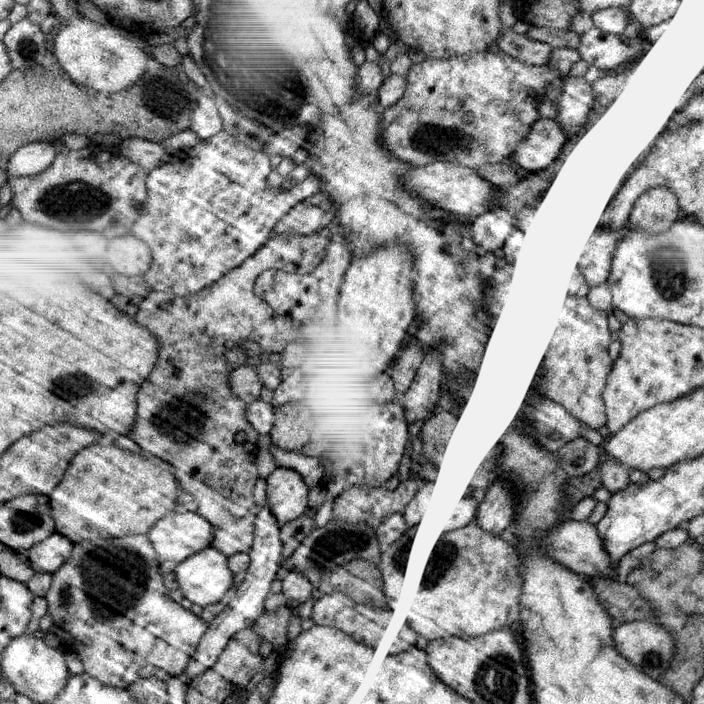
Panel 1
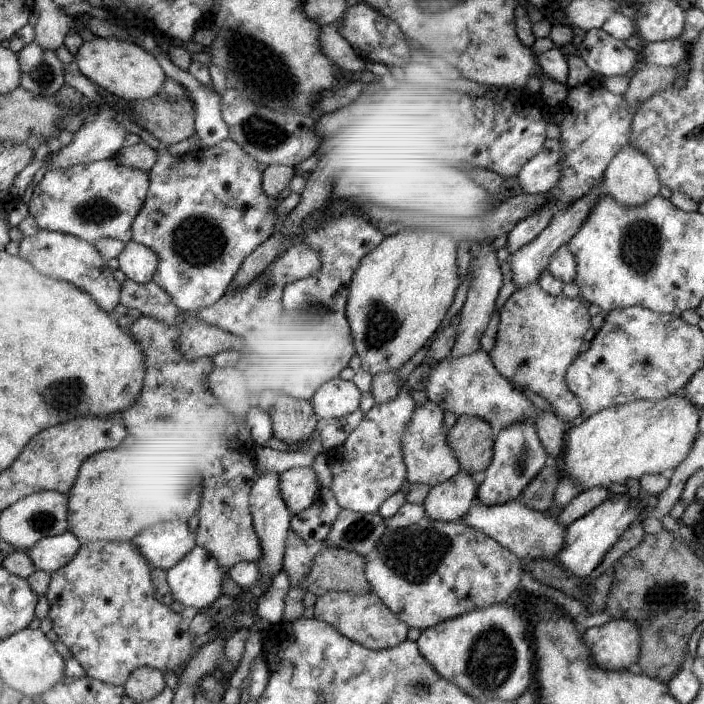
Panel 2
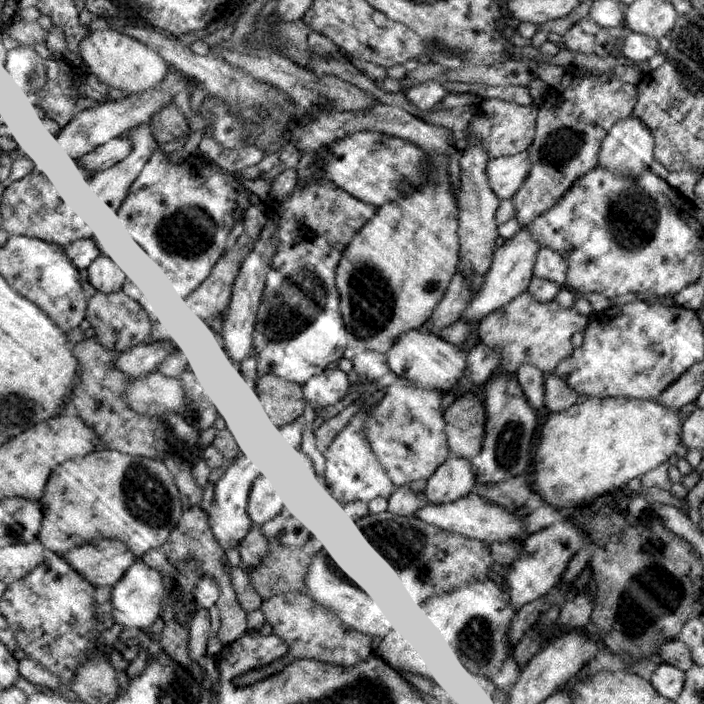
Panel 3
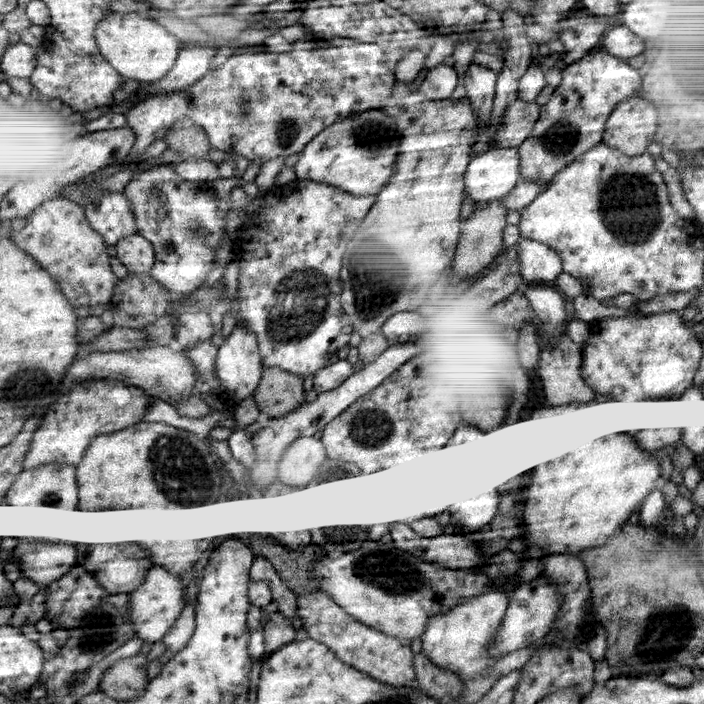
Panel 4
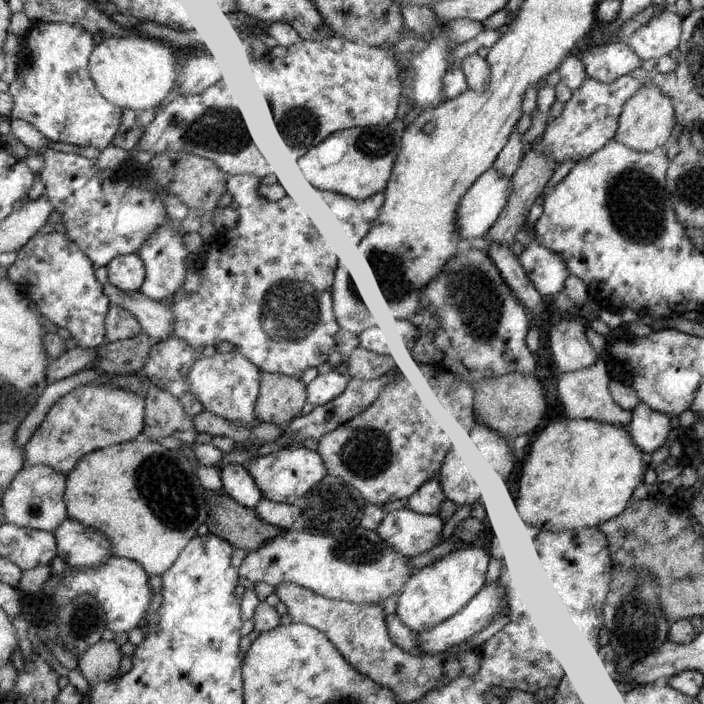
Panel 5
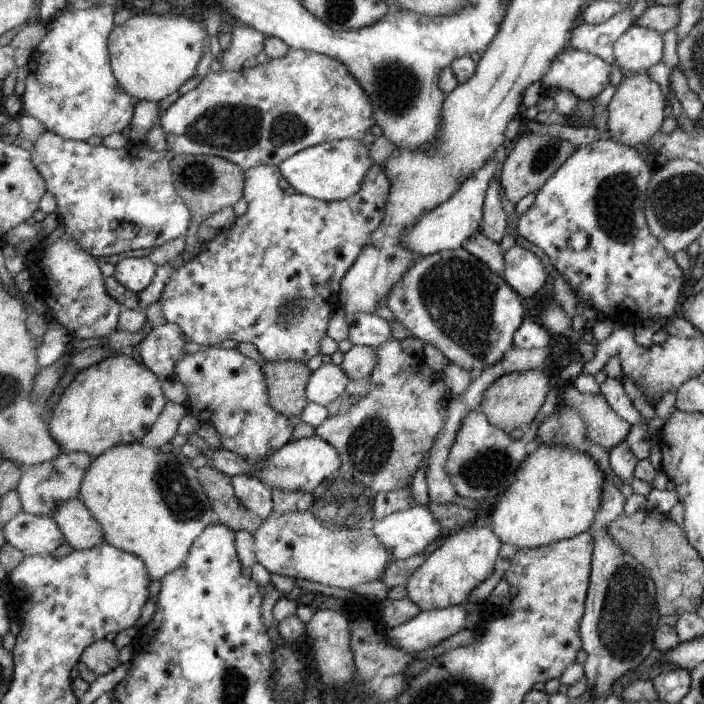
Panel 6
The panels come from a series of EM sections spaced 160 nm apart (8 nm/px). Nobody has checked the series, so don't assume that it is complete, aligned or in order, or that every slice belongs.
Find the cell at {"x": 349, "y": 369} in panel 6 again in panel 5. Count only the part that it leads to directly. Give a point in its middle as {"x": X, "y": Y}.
{"x": 362, "y": 364}

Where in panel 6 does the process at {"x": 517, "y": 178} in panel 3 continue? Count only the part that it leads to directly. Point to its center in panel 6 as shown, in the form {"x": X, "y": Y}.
{"x": 448, "y": 227}

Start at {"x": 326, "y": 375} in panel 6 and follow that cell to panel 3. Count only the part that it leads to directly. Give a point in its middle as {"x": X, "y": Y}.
{"x": 329, "y": 388}

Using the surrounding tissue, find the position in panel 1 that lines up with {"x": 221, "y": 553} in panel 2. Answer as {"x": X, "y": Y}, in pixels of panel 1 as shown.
{"x": 218, "y": 551}

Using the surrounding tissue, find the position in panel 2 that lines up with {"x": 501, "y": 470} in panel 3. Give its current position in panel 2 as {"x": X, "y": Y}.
{"x": 511, "y": 477}

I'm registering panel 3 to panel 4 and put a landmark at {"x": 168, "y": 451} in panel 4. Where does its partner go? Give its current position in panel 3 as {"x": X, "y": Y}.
{"x": 133, "y": 475}

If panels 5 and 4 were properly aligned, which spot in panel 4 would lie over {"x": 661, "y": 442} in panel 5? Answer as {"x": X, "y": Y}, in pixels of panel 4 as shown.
{"x": 648, "y": 465}

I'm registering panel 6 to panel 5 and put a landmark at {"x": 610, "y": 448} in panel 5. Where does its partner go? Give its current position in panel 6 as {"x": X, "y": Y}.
{"x": 596, "y": 455}

